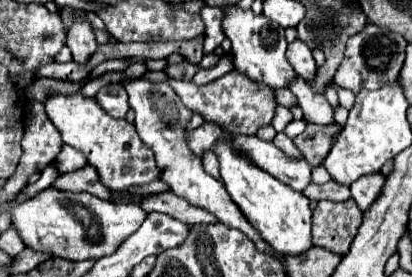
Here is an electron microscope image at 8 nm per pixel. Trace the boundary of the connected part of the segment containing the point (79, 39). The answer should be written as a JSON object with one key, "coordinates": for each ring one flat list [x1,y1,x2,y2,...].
{"coordinates":[[75,21,67,29,67,47,73,53,73,61,83,63,97,49,97,39,87,21]]}

